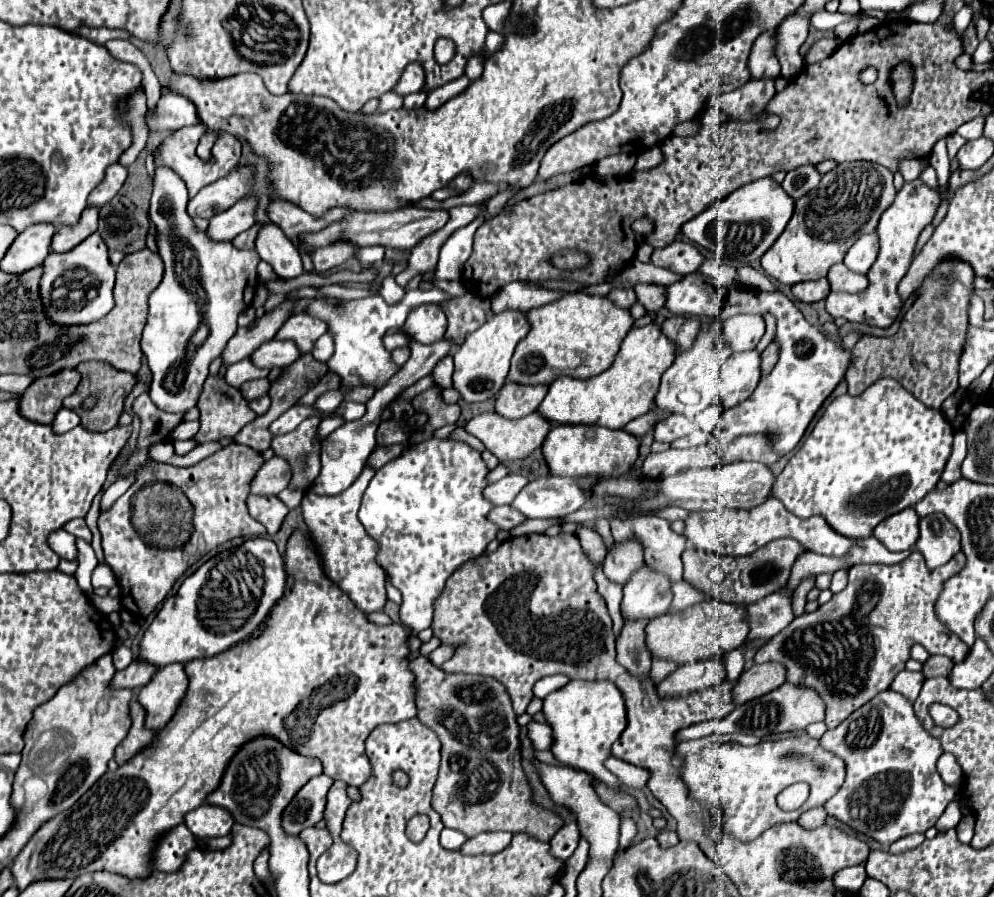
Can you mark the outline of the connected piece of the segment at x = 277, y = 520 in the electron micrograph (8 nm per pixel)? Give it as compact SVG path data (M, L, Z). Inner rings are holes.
M250 494L248 496L248 510L250 510L250 516L254 516L260 524L266 526L270 536L280 530L280 524L288 514L288 506L278 496Z

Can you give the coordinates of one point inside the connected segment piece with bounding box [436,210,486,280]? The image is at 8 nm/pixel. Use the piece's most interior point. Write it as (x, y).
(456, 250)

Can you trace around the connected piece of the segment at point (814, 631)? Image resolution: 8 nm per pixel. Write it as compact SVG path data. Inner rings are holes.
M914 550L904 562L894 564L894 566L886 566L886 564L860 564L860 566L854 566L854 568L848 572L848 584L846 584L846 588L844 588L842 592L834 594L834 596L830 598L830 602L826 602L824 606L820 606L816 612L806 614L806 616L802 614L802 616L794 618L794 620L792 620L782 632L778 632L772 640L768 640L768 642L756 652L754 662L758 662L758 664L760 664L760 662L780 662L780 664L784 664L786 670L788 670L788 682L798 684L798 686L810 686L810 688L814 688L814 690L822 696L822 700L826 702L826 720L824 720L826 726L828 726L828 728L836 728L836 726L838 726L842 720L846 720L846 716L850 716L856 708L860 708L862 704L870 702L870 700L872 700L876 694L880 694L882 690L890 688L895 676L905 669L905 664L909 660L909 650L914 644L922 644L930 654L944 654L944 656L952 658L954 662L962 662L962 660L966 658L966 654L968 654L968 646L964 646L962 642L958 642L958 636L956 636L954 632L950 632L948 628L944 628L944 624L938 620L936 610L934 610L936 600L938 600L938 596L940 596L940 592L942 592L944 582L946 582L948 578L952 578L954 574L958 574L958 572L964 568L964 564L966 564L966 556L960 552L960 554L956 554L946 566L936 568L936 570L930 572L930 570L926 570L924 556L922 556L918 550ZM868 652L870 652L870 658L872 658L872 660L869 662L866 676L866 656L868 656Z

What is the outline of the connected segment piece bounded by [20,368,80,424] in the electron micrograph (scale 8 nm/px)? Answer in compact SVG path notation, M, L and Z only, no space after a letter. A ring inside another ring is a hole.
M70 368L46 378L34 380L22 394L20 412L34 422L50 424L62 406L62 400L70 396L80 382L80 374Z

